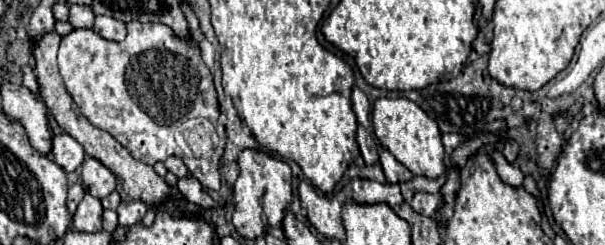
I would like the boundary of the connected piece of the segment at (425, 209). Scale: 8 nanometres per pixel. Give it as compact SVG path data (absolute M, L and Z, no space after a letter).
M417 193L411 201L411 207L413 211L421 213L421 215L427 215L427 217L433 217L435 215L435 209L439 205L439 197L437 195L431 195L431 193Z

